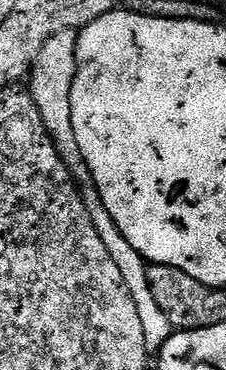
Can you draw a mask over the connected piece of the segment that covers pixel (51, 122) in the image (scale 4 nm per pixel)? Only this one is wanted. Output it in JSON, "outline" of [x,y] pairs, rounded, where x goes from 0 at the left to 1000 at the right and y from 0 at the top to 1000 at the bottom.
{"outline":[[[301,86],[243,92],[195,122],[155,178],[142,184],[133,251],[150,281],[168,281],[168,303],[186,303],[186,324],[204,335],[204,346],[274,422],[274,432],[296,443],[301,462],[319,468],[319,478],[336,484],[341,495],[367,505],[363,522],[372,543],[389,551],[398,584],[412,586],[412,600],[429,611],[434,627],[447,630],[451,649],[465,651],[487,692],[522,714],[527,732],[540,735],[540,749],[558,757],[558,770],[588,795],[593,819],[611,827],[615,857],[628,862],[646,897],[655,943],[690,951],[743,927],[770,895],[752,865],[735,865],[735,843],[717,843],[717,832],[699,832],[699,811],[681,811],[673,797],[664,757],[655,754],[659,711],[642,708],[628,689],[606,681],[593,659],[575,659],[575,649],[558,649],[558,638],[540,638],[522,605],[504,605],[487,573],[469,573],[434,508],[407,484],[398,454],[372,441],[372,424],[354,419],[345,368],[327,368],[327,335],[319,332],[319,241],[327,238],[332,214],[336,103]]]}

